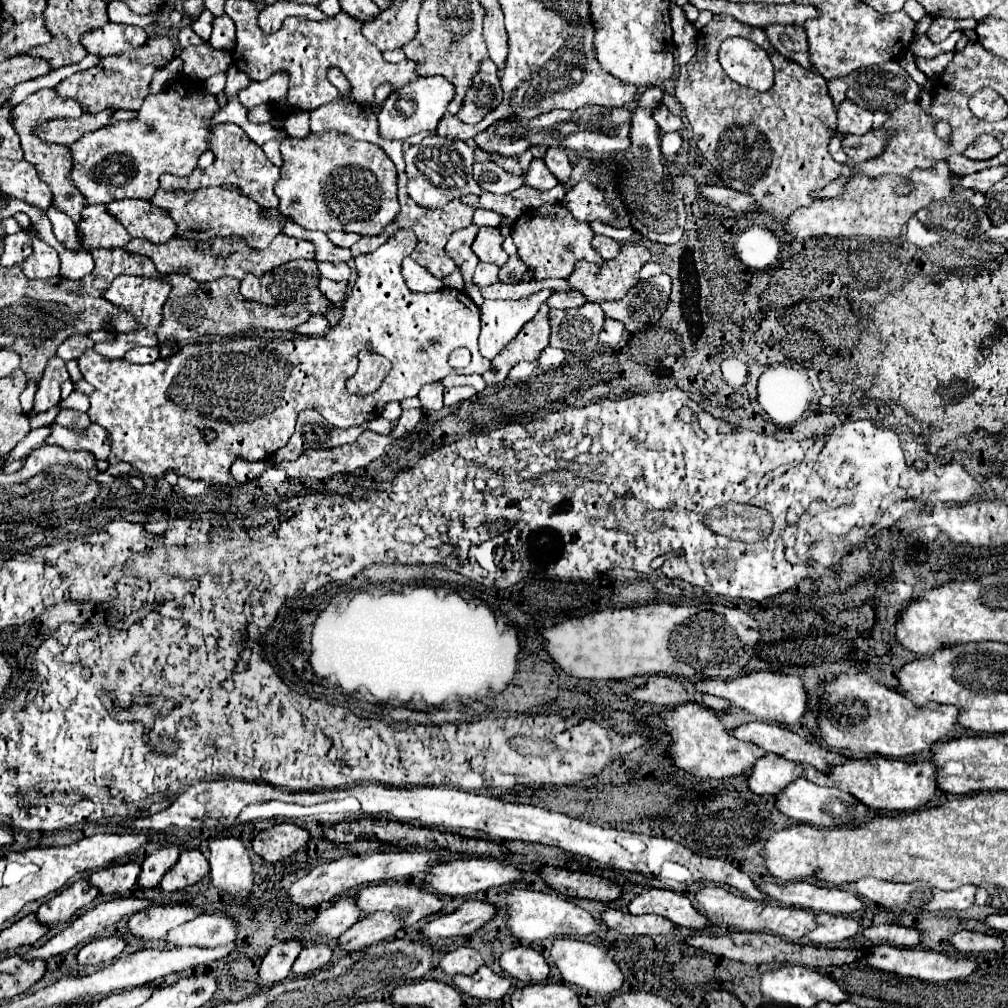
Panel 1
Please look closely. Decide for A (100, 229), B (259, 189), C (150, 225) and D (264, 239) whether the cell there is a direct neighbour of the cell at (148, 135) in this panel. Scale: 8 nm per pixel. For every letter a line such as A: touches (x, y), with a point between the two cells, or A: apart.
A: touches (98, 203)
B: touches (176, 175)
C: touches (129, 198)
D: touches (154, 193)

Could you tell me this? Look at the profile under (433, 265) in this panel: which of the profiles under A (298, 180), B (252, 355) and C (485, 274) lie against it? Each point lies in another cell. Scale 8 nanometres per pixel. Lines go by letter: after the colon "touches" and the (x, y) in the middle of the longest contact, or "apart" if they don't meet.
A: touches (397, 198)
B: touches (389, 238)
C: apart

